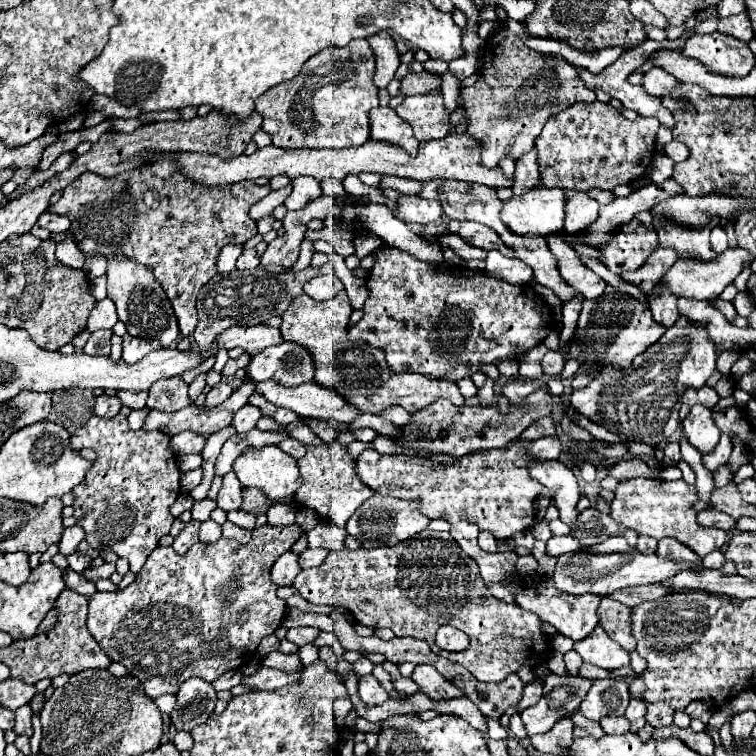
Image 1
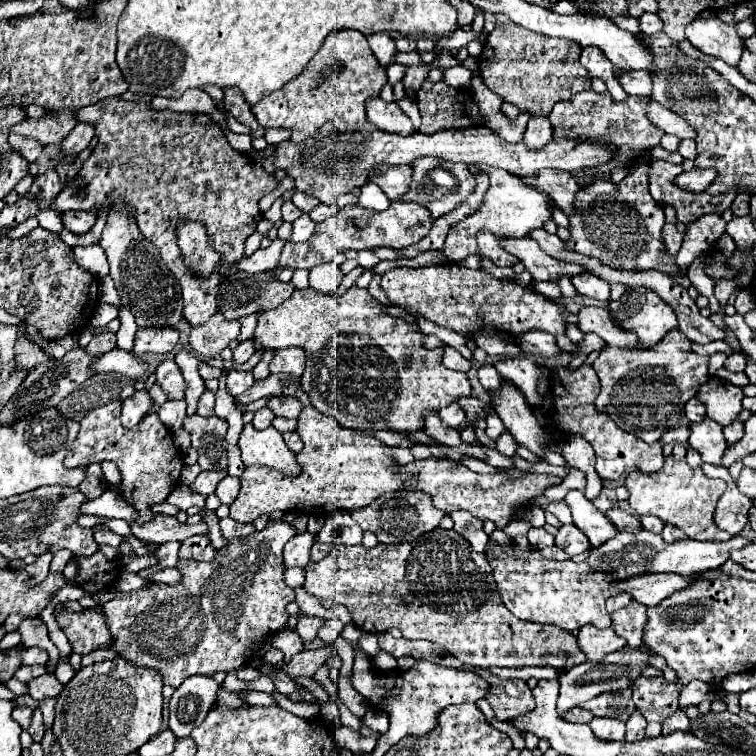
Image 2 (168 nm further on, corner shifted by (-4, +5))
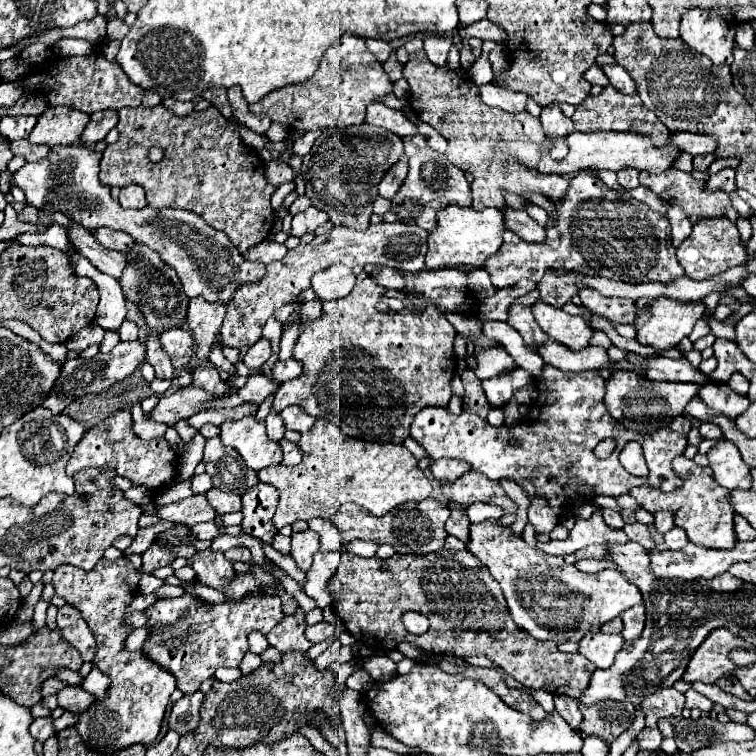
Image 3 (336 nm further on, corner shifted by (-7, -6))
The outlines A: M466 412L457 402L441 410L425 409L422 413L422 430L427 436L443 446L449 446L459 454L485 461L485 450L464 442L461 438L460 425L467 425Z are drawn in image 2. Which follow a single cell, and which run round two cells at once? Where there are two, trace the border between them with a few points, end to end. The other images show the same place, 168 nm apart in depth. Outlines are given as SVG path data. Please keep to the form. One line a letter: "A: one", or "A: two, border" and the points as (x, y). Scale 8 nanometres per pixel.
A: two, border (438, 410), (438, 416), (446, 425), (456, 427)

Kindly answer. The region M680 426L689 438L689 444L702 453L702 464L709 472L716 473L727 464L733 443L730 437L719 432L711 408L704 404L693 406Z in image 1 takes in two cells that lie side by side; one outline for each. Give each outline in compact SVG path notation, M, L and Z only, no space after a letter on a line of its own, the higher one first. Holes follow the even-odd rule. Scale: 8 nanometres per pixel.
M704 404L693 406L687 417L682 419L680 426L689 438L689 444L702 454L711 452L722 435L714 421L714 412Z
M722 434L719 439L717 446L711 450L702 454L702 464L706 467L709 472L716 473L719 468L724 467L727 464L729 455L733 449L733 443L730 437Z

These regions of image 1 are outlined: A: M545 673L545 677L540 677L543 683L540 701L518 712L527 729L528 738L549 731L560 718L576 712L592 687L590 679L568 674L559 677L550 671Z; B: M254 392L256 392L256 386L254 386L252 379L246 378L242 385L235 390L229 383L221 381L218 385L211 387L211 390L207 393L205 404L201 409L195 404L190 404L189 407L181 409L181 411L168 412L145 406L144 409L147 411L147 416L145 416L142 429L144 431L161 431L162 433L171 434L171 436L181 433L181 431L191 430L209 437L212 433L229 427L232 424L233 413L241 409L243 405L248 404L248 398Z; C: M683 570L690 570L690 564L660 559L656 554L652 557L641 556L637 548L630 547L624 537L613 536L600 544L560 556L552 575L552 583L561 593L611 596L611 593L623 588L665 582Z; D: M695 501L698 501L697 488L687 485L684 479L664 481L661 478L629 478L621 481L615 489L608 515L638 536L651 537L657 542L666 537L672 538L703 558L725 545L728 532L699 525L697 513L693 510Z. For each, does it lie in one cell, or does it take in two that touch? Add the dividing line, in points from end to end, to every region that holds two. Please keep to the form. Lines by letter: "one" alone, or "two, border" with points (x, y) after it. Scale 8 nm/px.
A: one
B: two, border (233, 389), (231, 394), (215, 408), (201, 408)
C: one
D: one

